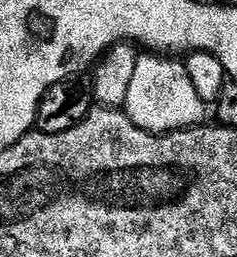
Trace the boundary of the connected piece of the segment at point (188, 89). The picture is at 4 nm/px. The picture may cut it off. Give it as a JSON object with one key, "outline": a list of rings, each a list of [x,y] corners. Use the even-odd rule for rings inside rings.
{"outline":[[[154,52],[143,53],[136,60],[124,112],[132,120],[132,124],[153,134],[189,130],[203,125],[208,118],[207,103],[200,100],[192,80],[188,80],[185,61],[175,60],[170,56],[159,56]]]}

